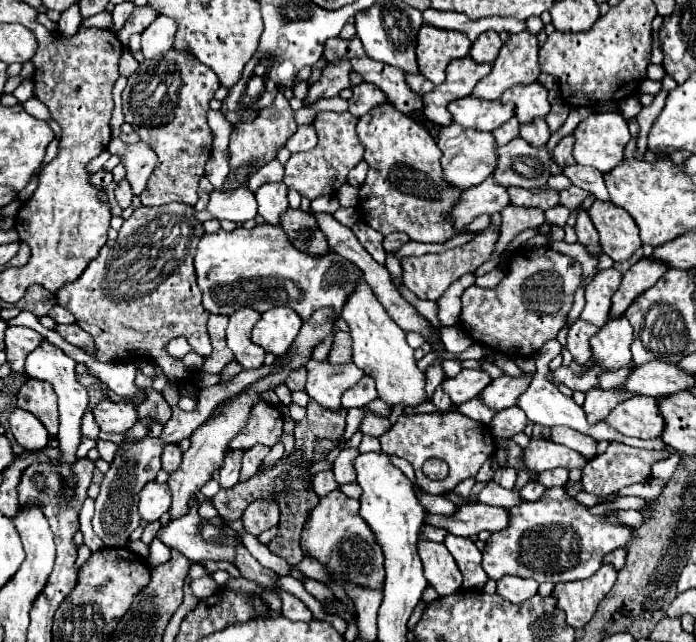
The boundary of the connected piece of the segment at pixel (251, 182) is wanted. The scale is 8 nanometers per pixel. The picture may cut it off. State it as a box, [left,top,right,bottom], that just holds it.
[247,159,284,192]

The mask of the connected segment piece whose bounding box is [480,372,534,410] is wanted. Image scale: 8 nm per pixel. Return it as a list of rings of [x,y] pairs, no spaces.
[[[522,372],[522,374],[516,376],[516,378],[504,374],[504,376],[492,380],[492,384],[480,394],[480,398],[484,400],[486,406],[496,408],[496,410],[514,406],[516,398],[518,398],[522,392],[526,392],[526,388],[530,386],[532,376],[534,376],[534,372]]]

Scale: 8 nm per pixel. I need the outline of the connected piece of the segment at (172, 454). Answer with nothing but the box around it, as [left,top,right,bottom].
[162,444,182,472]

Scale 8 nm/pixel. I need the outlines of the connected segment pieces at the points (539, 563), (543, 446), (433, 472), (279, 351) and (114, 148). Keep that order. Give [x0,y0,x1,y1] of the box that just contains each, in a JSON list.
[[482,488,632,582],[524,438,588,472],[424,458,448,480],[250,308,302,356],[108,138,156,194]]

